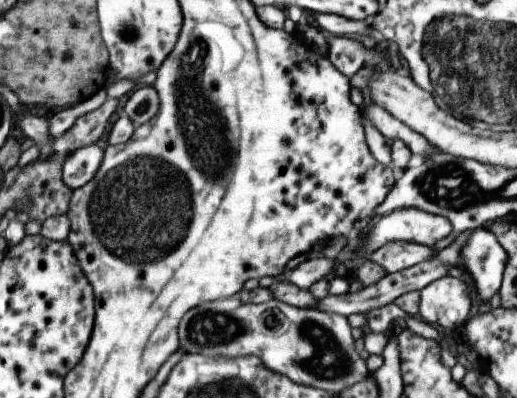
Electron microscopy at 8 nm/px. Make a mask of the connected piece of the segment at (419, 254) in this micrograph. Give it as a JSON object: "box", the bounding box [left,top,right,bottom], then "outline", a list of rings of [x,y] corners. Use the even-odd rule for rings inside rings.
{"box":[368,241,433,273],"outline":[[[391,241],[373,250],[368,259],[382,266],[386,273],[394,273],[430,259],[433,254],[431,247],[419,243]]]}

